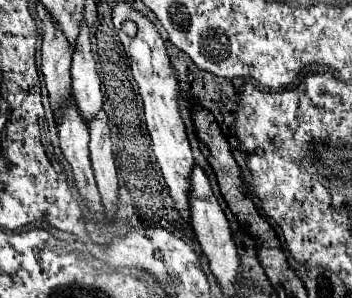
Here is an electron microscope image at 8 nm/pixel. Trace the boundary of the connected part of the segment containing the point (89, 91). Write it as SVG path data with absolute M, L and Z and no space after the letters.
M85 20L81 22L81 32L77 36L73 50L71 78L73 78L73 96L77 98L77 106L81 106L81 114L85 114L85 118L89 120L89 114L95 114L103 106L103 92L101 92L101 82L97 76L91 42L89 42L89 28Z

